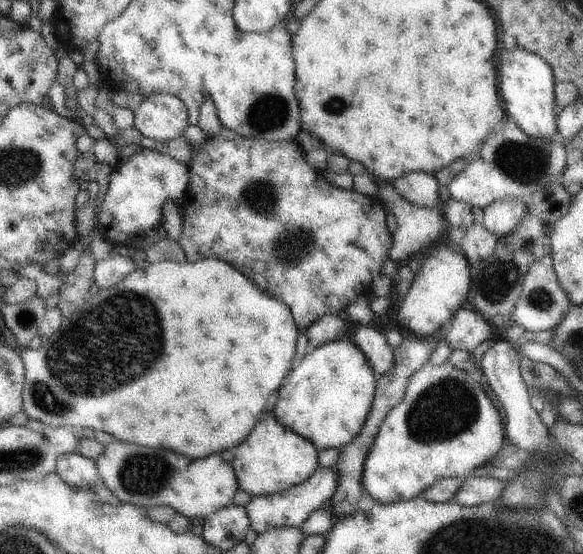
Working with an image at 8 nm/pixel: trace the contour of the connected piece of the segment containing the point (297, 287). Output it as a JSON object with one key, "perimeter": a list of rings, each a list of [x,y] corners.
{"perimeter":[[[224,126],[218,137],[207,139],[189,171],[191,181],[186,196],[183,198],[184,209],[182,209],[181,215],[184,229],[178,239],[179,245],[185,252],[187,262],[216,257],[216,259],[230,263],[232,267],[236,267],[236,271],[242,271],[242,275],[248,275],[248,279],[252,279],[268,297],[286,303],[299,332],[306,332],[314,321],[322,319],[324,315],[343,316],[350,303],[354,303],[360,295],[371,293],[370,284],[383,273],[383,265],[388,260],[388,251],[393,243],[393,235],[388,229],[383,203],[377,197],[368,197],[368,195],[362,195],[353,189],[341,189],[330,185],[322,173],[308,164],[305,151],[302,150],[296,139],[288,139],[288,141],[266,141],[266,139],[256,139],[256,137],[252,139],[252,137],[242,137],[236,131]]]}

